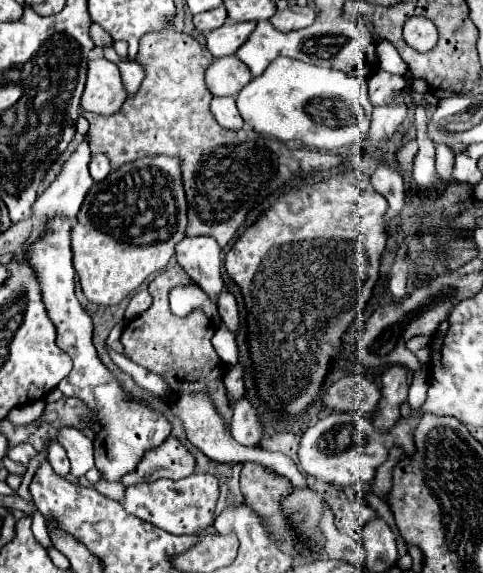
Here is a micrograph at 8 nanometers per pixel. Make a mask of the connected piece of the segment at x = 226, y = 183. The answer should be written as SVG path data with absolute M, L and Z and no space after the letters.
M172 25L160 31L146 33L140 39L140 51L136 59L146 67L146 77L140 89L134 95L126 97L122 109L108 117L88 113L88 111L82 113L90 123L90 131L88 131L90 149L92 155L98 153L108 155L112 169L118 169L118 165L130 163L144 155L164 153L164 155L180 157L184 165L186 199L190 203L186 235L210 235L220 243L220 247L226 247L234 239L238 227L246 221L246 215L254 209L258 199L272 195L274 191L278 191L286 183L296 181L298 177L302 179L314 171L332 171L344 161L342 155L308 151L308 149L300 149L298 155L296 151L288 149L282 141L262 137L252 129L240 129L240 131L222 129L210 113L212 95L204 85L204 71L214 57L190 35L174 31Z

